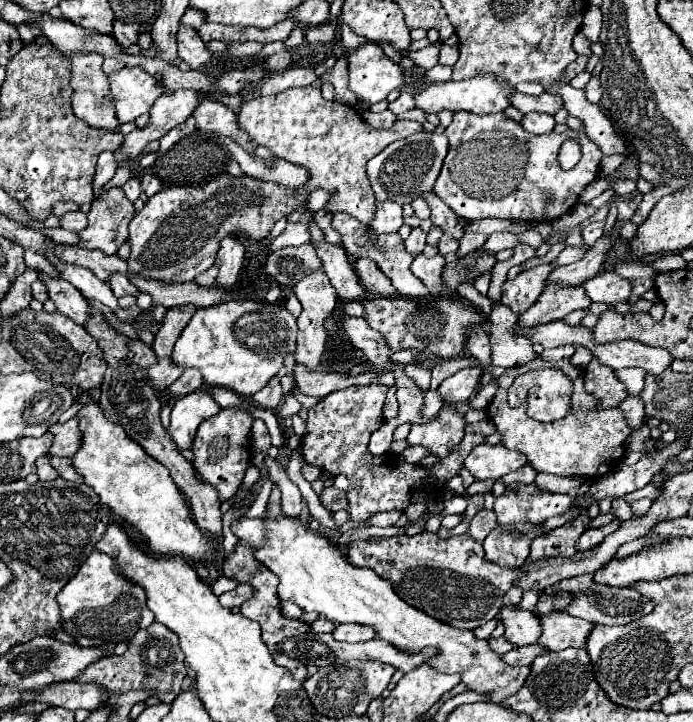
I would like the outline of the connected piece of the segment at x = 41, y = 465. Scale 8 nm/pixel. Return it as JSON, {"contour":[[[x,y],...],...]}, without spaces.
{"contour":[[[40,457],[36,461],[36,475],[38,475],[40,481],[52,481],[52,479],[58,477],[58,473],[56,473],[56,469],[52,469],[48,457]]]}

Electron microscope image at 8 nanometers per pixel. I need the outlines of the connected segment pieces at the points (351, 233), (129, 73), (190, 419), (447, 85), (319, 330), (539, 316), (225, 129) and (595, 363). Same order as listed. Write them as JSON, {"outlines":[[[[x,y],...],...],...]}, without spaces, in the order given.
{"outlines":[[[[336,213],[336,215],[332,215],[332,227],[340,233],[342,247],[346,249],[346,253],[352,255],[354,259],[356,257],[368,257],[368,259],[372,259],[386,273],[386,277],[390,277],[392,285],[398,289],[400,295],[404,295],[404,297],[408,297],[412,301],[424,299],[428,295],[426,285],[410,271],[410,263],[412,263],[414,257],[404,249],[404,241],[400,239],[398,233],[392,233],[392,235],[372,233],[372,229],[368,225],[362,225],[358,219],[354,219],[348,213]]],[[[124,67],[112,73],[108,81],[120,123],[136,121],[142,113],[148,113],[154,101],[164,93],[164,87],[140,67]]],[[[194,391],[184,397],[178,397],[172,407],[170,425],[168,425],[166,433],[170,435],[170,439],[174,441],[174,445],[180,451],[190,449],[192,441],[196,437],[198,425],[204,419],[216,415],[218,409],[220,409],[220,405],[216,405],[212,395],[206,391]]],[[[478,75],[472,79],[464,79],[460,83],[444,81],[444,83],[430,85],[428,89],[416,95],[416,107],[430,111],[430,113],[448,109],[448,111],[470,111],[470,113],[488,115],[488,113],[498,113],[510,107],[510,97],[512,97],[512,87],[506,85],[504,81],[498,81],[496,75]]],[[[318,269],[314,273],[310,273],[304,281],[296,283],[294,287],[298,301],[302,303],[304,311],[298,317],[298,341],[296,341],[296,363],[304,365],[308,371],[316,371],[320,361],[322,361],[322,353],[324,353],[324,345],[326,345],[326,331],[322,327],[324,319],[328,317],[328,313],[332,313],[334,305],[336,305],[336,291],[332,289],[328,277],[324,277],[324,269]]],[[[558,283],[546,285],[538,301],[526,313],[520,315],[518,323],[524,327],[550,323],[556,319],[564,319],[568,313],[576,309],[588,309],[590,303],[592,301],[582,285],[574,285],[574,287],[562,287]]],[[[200,101],[200,105],[194,111],[196,123],[200,131],[216,131],[220,135],[232,137],[236,143],[240,143],[250,155],[262,157],[262,159],[272,159],[272,153],[264,147],[256,147],[250,143],[248,134],[242,131],[238,125],[237,115],[230,107],[226,107],[220,101]]],[[[594,357],[584,371],[584,389],[598,401],[598,409],[618,407],[628,393],[623,383],[618,381],[614,371],[600,367],[600,361]]]]}

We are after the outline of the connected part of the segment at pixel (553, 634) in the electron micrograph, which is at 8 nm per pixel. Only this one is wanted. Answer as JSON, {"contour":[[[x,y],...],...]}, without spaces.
{"contour":[[[552,611],[538,617],[542,627],[542,635],[538,643],[548,647],[550,651],[562,651],[568,647],[584,647],[584,641],[592,629],[592,623],[572,617],[568,613]]]}

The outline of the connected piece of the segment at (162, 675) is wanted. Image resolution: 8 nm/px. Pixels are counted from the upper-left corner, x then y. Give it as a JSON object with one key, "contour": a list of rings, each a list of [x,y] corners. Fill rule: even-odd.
{"contour":[[[152,623],[146,629],[140,629],[132,639],[124,655],[108,655],[92,665],[78,677],[80,683],[96,683],[102,685],[114,693],[126,693],[126,691],[152,691],[160,701],[170,703],[182,687],[182,681],[186,677],[186,663],[184,653],[178,647],[178,637],[164,625]]]}

